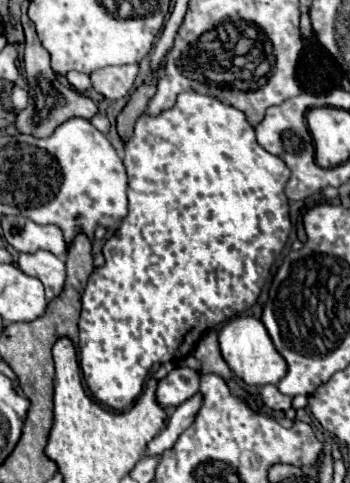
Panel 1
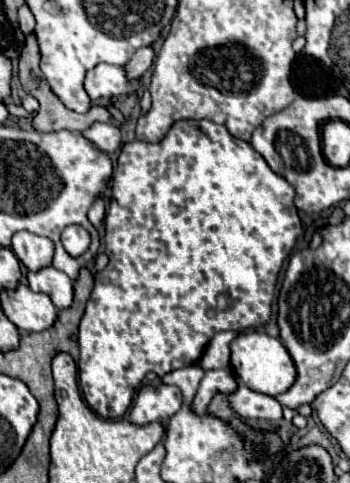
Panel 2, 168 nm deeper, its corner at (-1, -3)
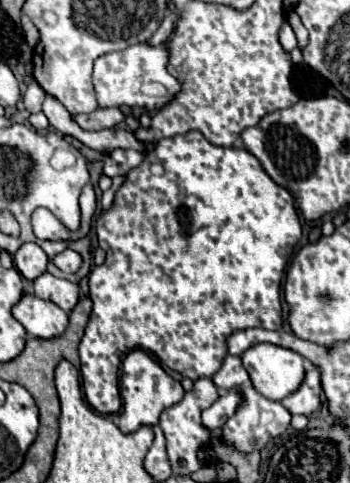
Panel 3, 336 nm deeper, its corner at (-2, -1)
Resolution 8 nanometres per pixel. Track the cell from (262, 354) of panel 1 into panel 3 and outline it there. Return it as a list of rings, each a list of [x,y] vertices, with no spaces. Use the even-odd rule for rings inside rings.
[[[258,343],[254,347],[250,347],[244,355],[242,355],[242,363],[252,379],[252,385],[256,391],[260,391],[266,399],[270,401],[282,401],[284,397],[288,397],[290,393],[294,393],[306,375],[304,369],[304,357],[294,353],[292,349],[284,349],[278,345],[270,345],[270,343]]]

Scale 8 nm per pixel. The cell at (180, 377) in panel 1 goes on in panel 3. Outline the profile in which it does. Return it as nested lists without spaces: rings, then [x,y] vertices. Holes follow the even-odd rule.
[[[134,349],[124,357],[120,393],[124,405],[122,405],[122,415],[118,417],[118,429],[122,433],[134,433],[144,425],[156,425],[162,409],[176,405],[184,397],[182,385],[176,379],[172,379],[150,353],[142,349]]]

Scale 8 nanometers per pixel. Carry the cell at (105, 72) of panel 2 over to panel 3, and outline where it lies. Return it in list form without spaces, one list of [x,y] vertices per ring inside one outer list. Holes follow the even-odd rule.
[[[138,43],[132,45],[128,49],[122,51],[110,51],[102,57],[98,57],[94,61],[94,73],[92,73],[92,81],[94,81],[94,91],[96,91],[96,99],[98,99],[98,107],[140,107],[144,111],[158,111],[164,105],[168,105],[178,93],[180,93],[180,81],[176,81],[168,71],[168,43],[160,43],[160,45],[150,45],[150,43]],[[148,83],[160,83],[166,93],[158,95],[158,93],[146,93],[144,87]]]

